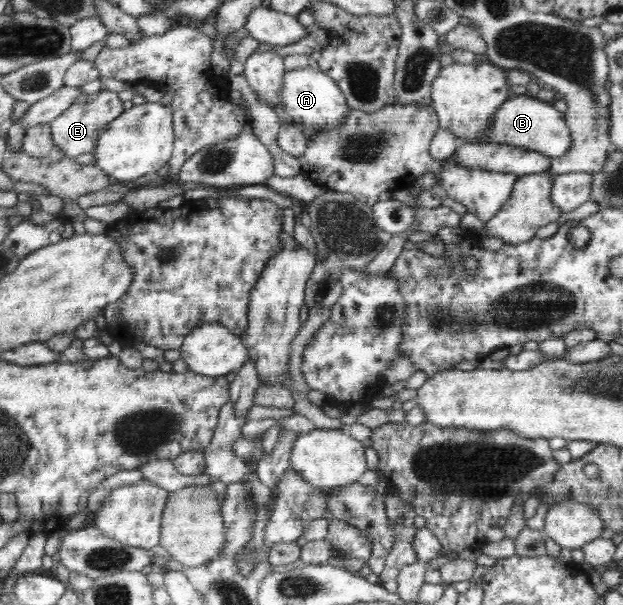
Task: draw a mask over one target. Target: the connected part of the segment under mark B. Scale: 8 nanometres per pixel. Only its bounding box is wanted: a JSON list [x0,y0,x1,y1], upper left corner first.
[478,94,572,158]

